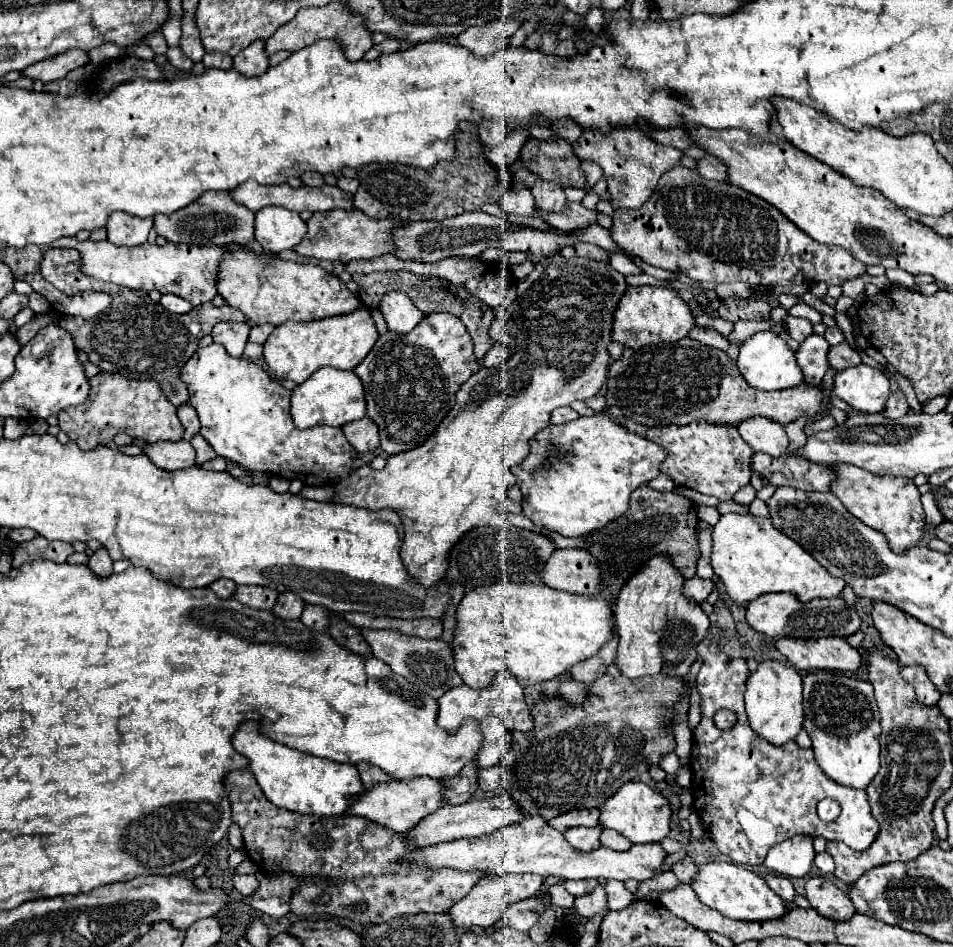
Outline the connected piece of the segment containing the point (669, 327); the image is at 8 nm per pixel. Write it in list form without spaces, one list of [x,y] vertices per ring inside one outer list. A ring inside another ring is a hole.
[[[629,286],[615,312],[613,340],[621,342],[625,348],[641,348],[659,342],[677,342],[685,338],[695,326],[695,316],[689,304],[681,300],[675,290],[659,286]]]

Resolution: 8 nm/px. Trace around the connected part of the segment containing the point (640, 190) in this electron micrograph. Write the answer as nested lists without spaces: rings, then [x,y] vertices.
[[[613,128],[611,134],[601,134],[595,130],[585,130],[583,136],[573,144],[573,152],[581,160],[593,160],[603,168],[607,180],[609,204],[617,208],[641,208],[641,204],[651,196],[657,180],[671,168],[681,166],[681,152],[673,146],[663,146],[655,142],[649,134],[639,128]]]

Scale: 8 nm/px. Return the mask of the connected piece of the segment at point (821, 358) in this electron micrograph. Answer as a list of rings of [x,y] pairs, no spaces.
[[[811,334],[797,350],[797,360],[799,366],[803,368],[807,384],[815,384],[815,386],[821,384],[821,378],[829,368],[827,354],[829,354],[829,344],[825,336],[817,336],[817,334]]]

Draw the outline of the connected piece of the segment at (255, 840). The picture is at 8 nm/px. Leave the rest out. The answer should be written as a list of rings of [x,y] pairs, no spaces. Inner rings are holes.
[[[249,768],[231,772],[225,778],[225,788],[229,790],[231,810],[233,810],[233,822],[243,832],[245,852],[249,860],[259,866],[259,870],[265,876],[279,876],[279,874],[291,874],[299,880],[299,888],[291,896],[291,912],[299,918],[349,918],[357,924],[369,926],[369,924],[385,924],[393,918],[401,916],[413,916],[419,912],[447,912],[451,904],[459,902],[465,894],[471,892],[471,888],[481,880],[487,878],[487,872],[463,872],[457,868],[419,868],[415,864],[407,864],[405,856],[407,852],[415,852],[415,844],[403,838],[403,834],[391,832],[391,828],[379,826],[377,822],[371,822],[367,818],[359,816],[335,816],[331,820],[319,820],[319,816],[299,816],[297,812],[287,812],[275,808],[265,794],[261,792],[255,776],[249,772]],[[321,894],[329,894],[331,902],[327,906],[315,906],[313,902],[319,900]],[[355,902],[367,902],[365,912],[351,912],[351,906]]]

